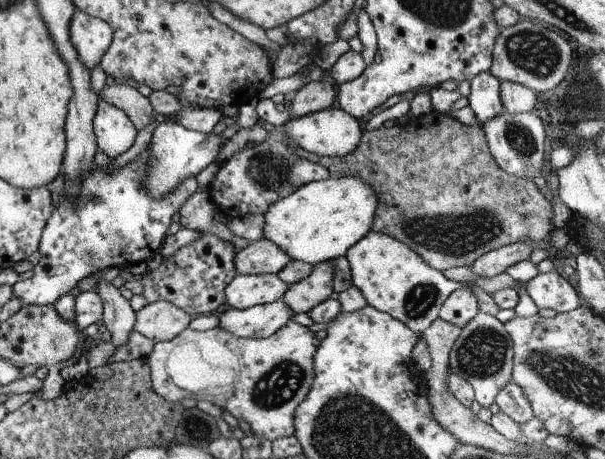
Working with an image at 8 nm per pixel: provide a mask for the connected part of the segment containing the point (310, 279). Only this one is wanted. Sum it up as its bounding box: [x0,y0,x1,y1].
[281,260,334,316]

